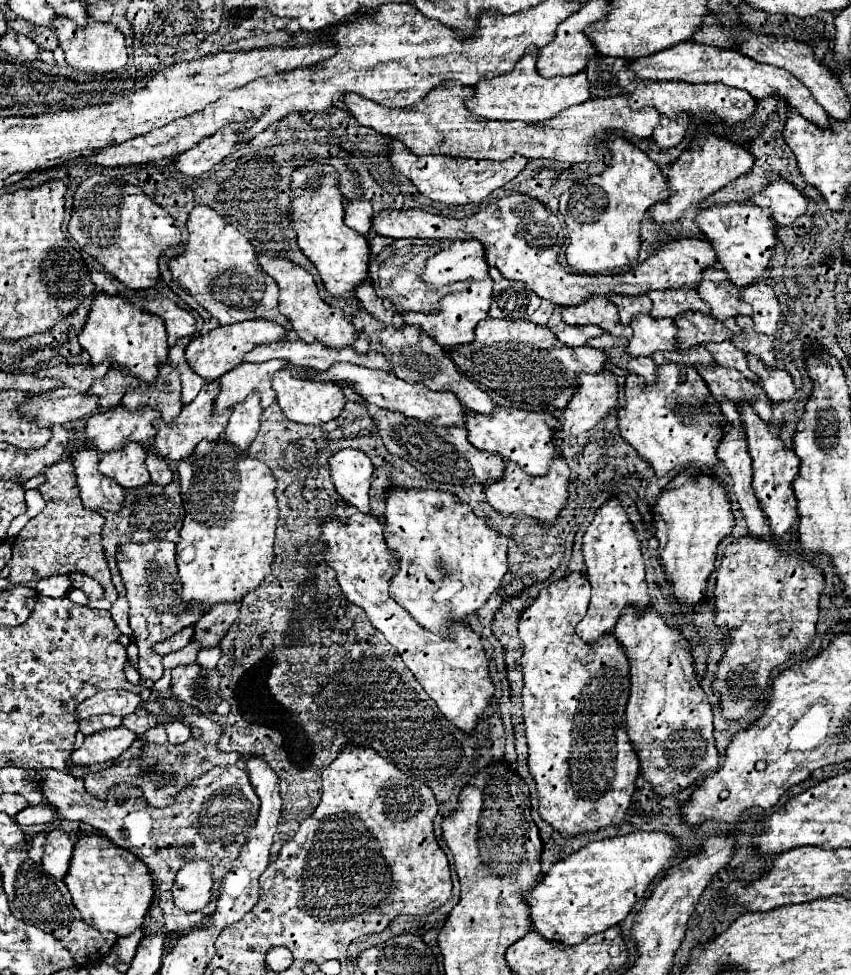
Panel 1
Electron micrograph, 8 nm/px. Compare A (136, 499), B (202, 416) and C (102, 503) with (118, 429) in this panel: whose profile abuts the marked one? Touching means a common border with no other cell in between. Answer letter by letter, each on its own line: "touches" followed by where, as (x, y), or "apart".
A: apart
B: touches (155, 432)
C: touches (92, 449)

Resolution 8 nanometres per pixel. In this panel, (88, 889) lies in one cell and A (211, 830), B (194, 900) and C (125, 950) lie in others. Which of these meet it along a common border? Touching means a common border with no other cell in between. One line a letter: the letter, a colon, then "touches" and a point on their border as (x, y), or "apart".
A: touches (136, 856)
B: apart
C: touches (131, 932)

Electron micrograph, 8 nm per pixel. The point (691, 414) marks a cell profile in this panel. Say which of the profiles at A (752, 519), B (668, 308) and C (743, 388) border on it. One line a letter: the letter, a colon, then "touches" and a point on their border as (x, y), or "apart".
A: touches (722, 441)
B: apart
C: touches (706, 383)

